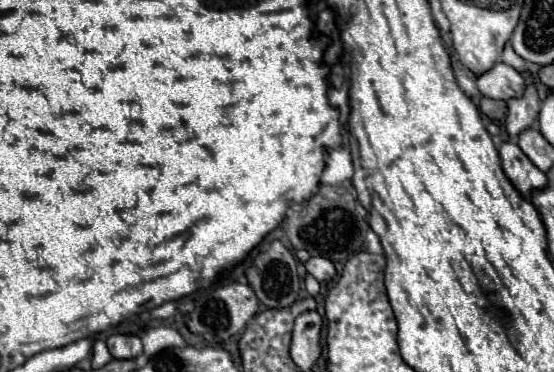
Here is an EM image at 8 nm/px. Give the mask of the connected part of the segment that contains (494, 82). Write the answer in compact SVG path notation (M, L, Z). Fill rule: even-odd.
M497 62L491 70L477 74L475 84L483 96L495 100L509 100L515 94L523 94L521 74L505 62Z

